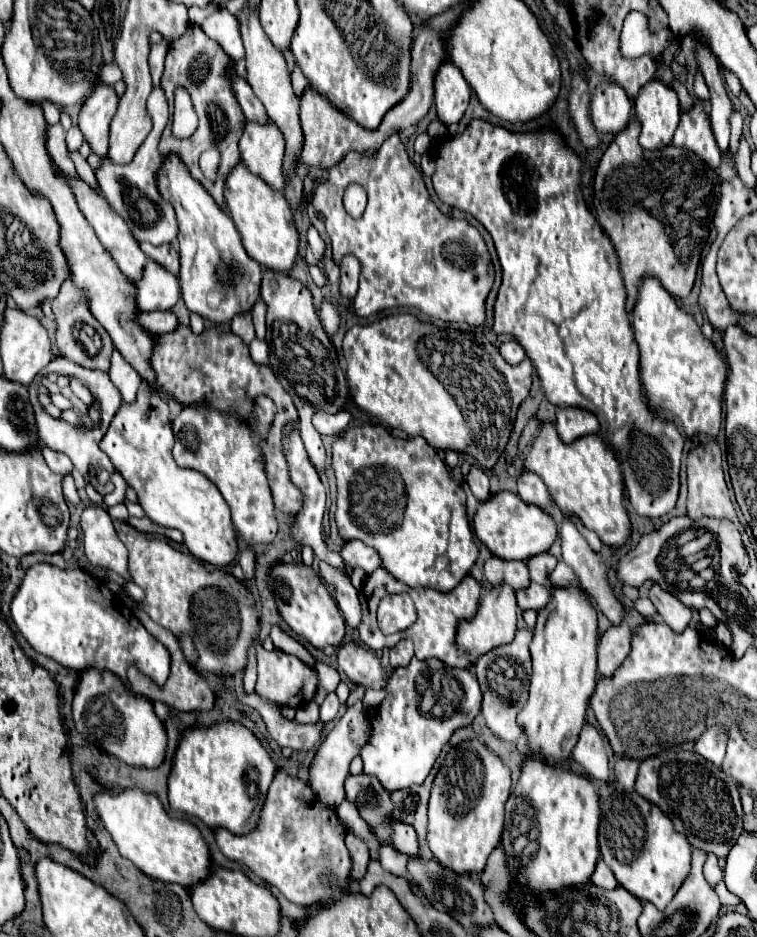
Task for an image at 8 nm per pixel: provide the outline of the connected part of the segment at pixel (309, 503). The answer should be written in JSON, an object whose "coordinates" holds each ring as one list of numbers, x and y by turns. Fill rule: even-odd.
{"coordinates":[[286,427,284,451,286,451,286,457,288,457,288,467,290,467,292,481,300,487,300,491,302,491,302,495,304,495,304,505,302,505,300,513,296,515,296,519,294,519,290,537,294,541,302,541,302,546,310,547,316,557,324,557,330,566,343,569,345,564,344,561,342,561,342,557,340,557,338,553,334,553,334,551,328,551,326,545,324,545,322,522,324,517,324,503,326,503,326,491,324,491,324,485,322,485,322,481,320,481,320,477,318,477,318,471,316,471,316,469,312,467,312,463,308,461,308,455,306,455,306,449,302,447,302,439,300,439,300,435,298,435,298,429]]}

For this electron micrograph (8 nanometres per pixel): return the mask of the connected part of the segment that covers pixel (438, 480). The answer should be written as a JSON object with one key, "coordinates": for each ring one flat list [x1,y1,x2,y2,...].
{"coordinates":[[350,427,348,431,340,433,338,439,332,445,332,467,334,467,334,475,338,479,338,501,336,501,336,525,338,531,342,535,344,541,354,541,360,539,362,543,366,543,368,547,374,547,380,555,382,555,382,563,384,569,388,573,392,573,396,579,400,579,402,583,406,583,408,587,432,587,436,591,452,591,468,573,470,567,474,565,474,561,478,559,478,547,476,547,476,539,472,535,470,529,470,521,466,515,466,493,462,491,462,487,458,483,454,483,454,479,450,477,444,461,440,459,438,451,432,449,422,437,410,437,410,439,400,439,390,435,384,427]]}

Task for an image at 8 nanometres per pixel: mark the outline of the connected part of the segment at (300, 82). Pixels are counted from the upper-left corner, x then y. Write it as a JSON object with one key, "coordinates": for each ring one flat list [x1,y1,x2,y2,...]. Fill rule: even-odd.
{"coordinates":[[296,67,294,71,292,71,292,87,294,87,294,93,300,97,302,93,304,93,304,89,308,87,308,83,306,83,306,77,302,75,302,71,300,71,300,67]]}

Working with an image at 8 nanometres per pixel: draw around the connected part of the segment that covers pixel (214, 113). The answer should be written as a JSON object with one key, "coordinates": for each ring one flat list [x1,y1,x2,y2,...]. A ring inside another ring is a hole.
{"coordinates":[[192,23,186,33,178,39,174,39,170,43,170,49,166,53,166,67,164,67,164,75,160,81,160,87,164,89,166,97,174,97,174,87,182,85,188,89,188,93,192,95,196,113,200,117,200,125,194,131,194,135,190,135,188,139,174,139,170,133,170,125,166,125,166,129,162,131,160,143,158,147,172,147,174,155,178,155,182,159,182,163,188,167,190,175,202,183,202,187,214,197,214,201,226,211,226,201,224,201,224,181,228,177,228,173,232,171,234,165,240,163,240,151,238,151,238,139,242,135,242,129,246,125,246,117,242,115,242,109,234,97,232,91,232,81,228,79,226,69,230,71,230,67,234,67,234,59,210,37,204,35,204,31,200,29,200,25],[208,147,218,147,218,151,222,153,222,163,220,163,220,171,218,171,218,179,216,181,208,181,198,165,198,157,202,151,206,151]]}

